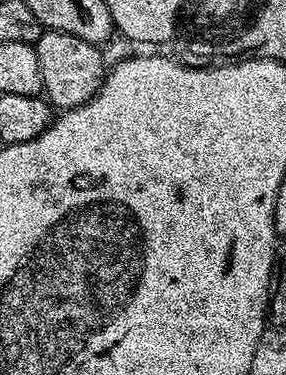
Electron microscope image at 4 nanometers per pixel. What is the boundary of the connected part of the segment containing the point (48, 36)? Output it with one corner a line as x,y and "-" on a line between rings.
44,29
43,35
34,42
35,51
41,60
43,94
52,107
60,111
72,110
85,104
103,87
108,66
103,62
103,51
96,43
86,42
69,32

